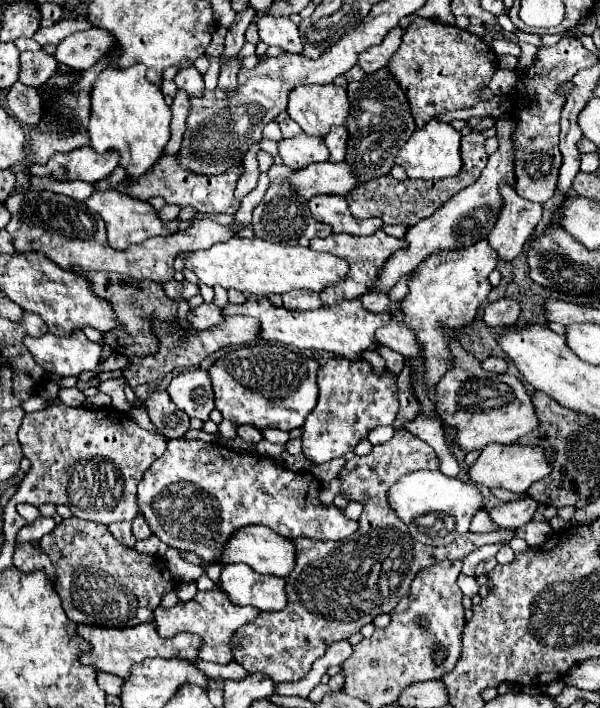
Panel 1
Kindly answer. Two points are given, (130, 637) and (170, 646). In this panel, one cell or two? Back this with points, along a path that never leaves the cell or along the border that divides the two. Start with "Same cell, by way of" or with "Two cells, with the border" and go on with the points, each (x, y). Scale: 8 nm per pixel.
Same cell, by way of (150, 644)

